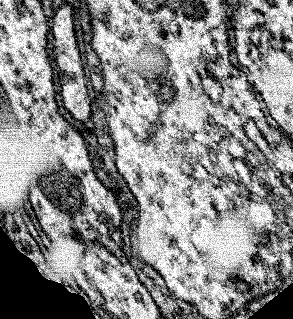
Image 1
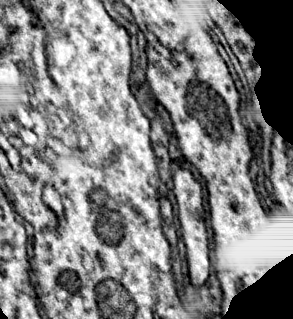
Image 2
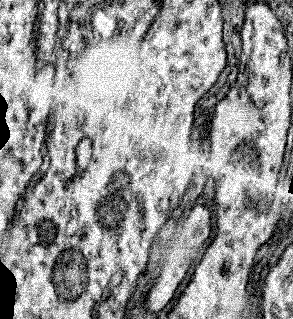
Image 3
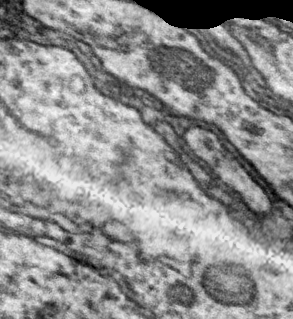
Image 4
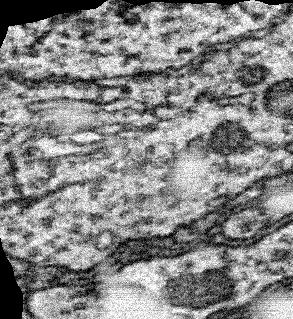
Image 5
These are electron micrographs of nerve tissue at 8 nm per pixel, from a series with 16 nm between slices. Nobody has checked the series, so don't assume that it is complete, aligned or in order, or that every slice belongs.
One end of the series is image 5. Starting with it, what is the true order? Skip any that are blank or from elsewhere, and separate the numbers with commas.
5, 4, 3, 2, 1

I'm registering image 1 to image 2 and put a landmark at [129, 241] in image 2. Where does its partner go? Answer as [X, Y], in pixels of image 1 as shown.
[133, 50]

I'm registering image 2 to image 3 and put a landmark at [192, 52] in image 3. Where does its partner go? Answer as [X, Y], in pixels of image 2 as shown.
[95, 45]

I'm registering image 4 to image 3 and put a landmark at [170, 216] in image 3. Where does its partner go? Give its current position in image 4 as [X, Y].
[185, 166]

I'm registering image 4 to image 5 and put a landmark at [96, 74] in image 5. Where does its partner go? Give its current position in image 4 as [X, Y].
[34, 245]

